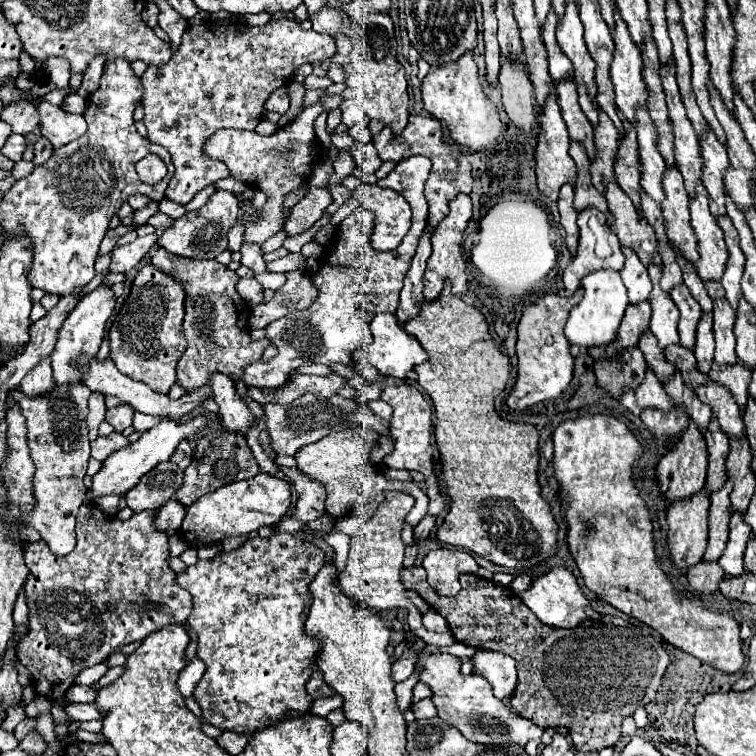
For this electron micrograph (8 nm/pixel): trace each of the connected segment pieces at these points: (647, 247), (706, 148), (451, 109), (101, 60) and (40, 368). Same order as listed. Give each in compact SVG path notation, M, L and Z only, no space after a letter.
M617 182L607 184L605 198L607 198L607 204L609 204L609 212L611 212L609 226L611 226L613 232L617 232L617 238L619 238L621 246L633 248L643 264L645 262L661 264L653 228L637 212L637 208L623 194L623 190L617 186Z
M707 128L707 132L699 138L701 156L703 156L703 170L701 180L705 190L709 192L709 208L711 214L725 214L725 198L723 198L723 174L727 170L727 152L725 146L717 140L715 132Z
M473 52L463 54L455 62L431 66L429 74L423 78L421 94L423 94L425 110L433 114L439 122L447 122L451 138L457 144L469 146L473 150L481 150L495 144L495 138L501 134L501 120L499 120L497 106L483 94Z
M97 56L95 62L91 62L91 66L87 66L87 72L83 72L83 84L77 90L83 98L91 96L99 88L99 78L101 78L101 72L103 72L103 64L105 64L105 56Z
M43 356L39 364L27 374L27 378L21 380L21 390L35 396L35 394L45 394L55 386L53 380L53 370L51 370L51 360L49 356Z

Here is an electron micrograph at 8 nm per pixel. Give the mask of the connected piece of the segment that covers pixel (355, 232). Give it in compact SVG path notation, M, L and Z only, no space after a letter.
M411 156L401 160L395 170L378 180L379 186L389 186L399 192L411 206L411 230L405 234L403 242L391 252L375 252L371 244L371 234L375 228L375 214L367 208L357 208L349 218L341 222L341 242L337 242L335 252L323 260L317 276L313 276L319 288L317 302L301 312L291 312L275 322L271 322L265 332L267 338L277 346L279 354L269 362L253 362L247 366L243 378L251 386L281 386L295 368L301 364L349 364L347 358L362 345L373 341L369 329L371 320L379 312L395 312L399 306L399 292L403 288L403 278L415 256L419 238L427 224L427 200L423 196L425 180L431 172L431 160L423 156Z

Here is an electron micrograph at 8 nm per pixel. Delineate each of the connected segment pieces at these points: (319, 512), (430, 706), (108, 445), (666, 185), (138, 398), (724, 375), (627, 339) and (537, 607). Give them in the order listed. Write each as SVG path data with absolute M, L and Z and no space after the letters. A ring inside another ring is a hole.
M281 468L281 472L293 482L293 488L299 494L295 512L291 512L291 516L305 524L321 518L325 514L325 488L319 486L319 482L307 478L307 474L299 472L297 468Z
M431 698L419 700L419 702L417 702L417 704L413 704L411 708L413 708L413 714L415 714L415 718L417 718L417 720L421 720L421 718L431 718L431 716L435 716L435 714L437 714L435 704L431 702Z
M113 432L109 436L99 436L97 440L91 442L91 458L99 460L99 462L105 462L107 456L125 448L127 444L129 444L129 440L119 432Z
M667 166L665 176L663 176L663 192L665 200L661 204L663 208L663 224L665 232L671 240L673 246L681 250L687 260L695 262L697 260L697 242L691 232L689 224L689 196L683 186L683 178L675 166Z
M97 356L91 358L89 366L83 366L81 372L81 380L85 386L89 386L91 390L95 392L101 392L101 394L111 394L111 396L117 396L119 400L127 402L129 406L133 406L135 410L143 412L143 414L151 414L151 416L165 416L165 418L171 418L171 420L179 420L181 416L193 412L195 408L199 408L205 400L213 400L213 392L211 392L211 386L205 384L201 388L195 388L191 394L185 394L181 396L179 400L171 400L167 394L157 394L153 392L147 384L143 382L135 382L131 378L127 378L125 374L121 374L117 370L117 366L111 362L111 358L105 358L105 360L97 360Z
M735 362L735 364L711 364L709 378L713 382L719 382L721 386L729 386L729 390L735 394L735 400L739 402L741 410L745 410L747 404L747 382L751 380L751 368Z
M643 300L639 304L629 304L623 316L623 322L619 324L617 336L611 344L607 346L591 346L589 354L599 360L599 358L613 358L619 350L625 350L627 346L635 346L641 338L641 332L649 328L651 320L651 304L649 300Z
M551 568L547 574L539 576L533 580L531 588L521 592L519 598L535 612L535 616L547 624L547 626L555 626L555 628L575 628L581 622L585 622L589 618L587 608L591 606L591 602L585 598L585 594L581 592L575 576L565 570L565 568Z

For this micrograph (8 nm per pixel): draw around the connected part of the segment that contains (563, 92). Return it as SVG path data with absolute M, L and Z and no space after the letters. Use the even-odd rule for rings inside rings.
M561 80L557 84L559 94L559 108L563 114L563 120L569 128L571 140L583 142L589 158L595 158L595 144L593 144L593 126L583 114L579 102L577 102L577 86L571 80Z

